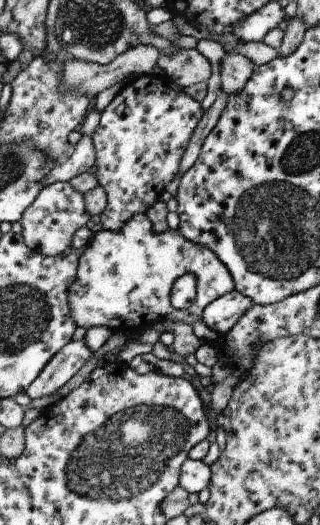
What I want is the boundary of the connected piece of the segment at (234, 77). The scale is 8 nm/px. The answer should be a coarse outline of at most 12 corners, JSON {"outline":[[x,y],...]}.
{"outline":[[241,54],[221,61],[221,90],[229,96],[244,91],[254,62]]}

